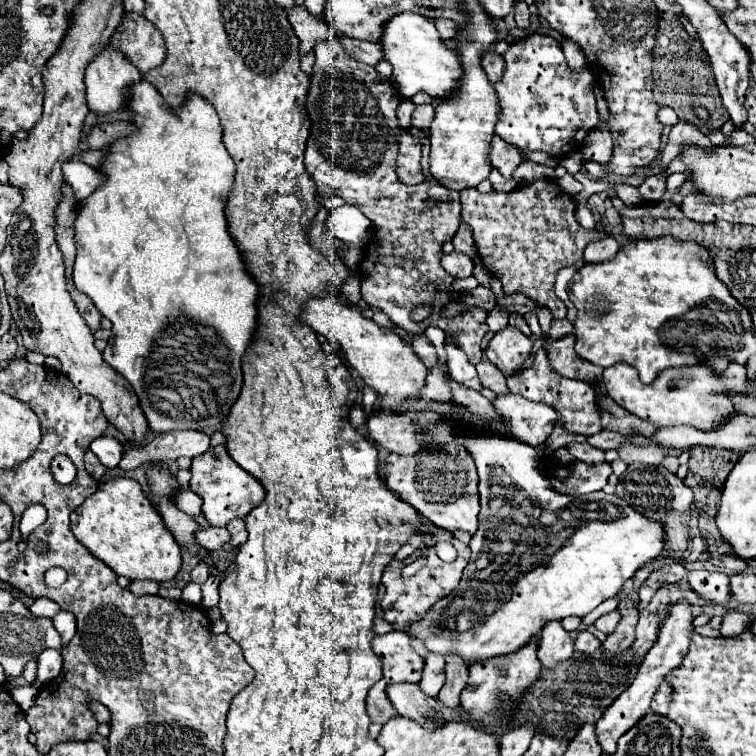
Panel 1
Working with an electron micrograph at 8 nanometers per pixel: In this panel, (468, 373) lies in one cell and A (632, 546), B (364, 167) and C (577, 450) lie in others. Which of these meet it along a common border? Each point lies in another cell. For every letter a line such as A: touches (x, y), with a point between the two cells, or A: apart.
A: touches (446, 359)
B: touches (460, 349)
C: apart

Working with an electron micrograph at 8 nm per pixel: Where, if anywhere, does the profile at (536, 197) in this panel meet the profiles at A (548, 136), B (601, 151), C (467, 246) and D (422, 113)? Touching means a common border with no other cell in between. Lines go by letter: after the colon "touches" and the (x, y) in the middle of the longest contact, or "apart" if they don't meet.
A: apart
B: apart
C: touches (472, 237)
D: apart

